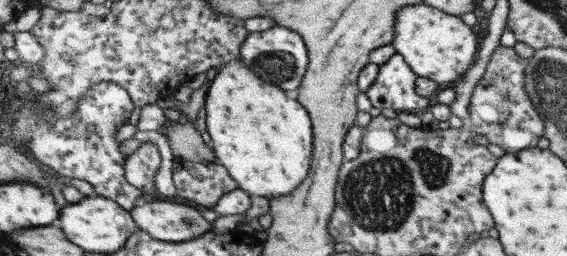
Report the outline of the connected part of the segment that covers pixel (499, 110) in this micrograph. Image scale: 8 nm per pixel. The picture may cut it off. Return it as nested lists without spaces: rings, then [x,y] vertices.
[[[499,45],[472,93],[469,111],[473,132],[485,135],[490,143],[501,146],[509,154],[537,147],[547,130],[526,89],[529,63],[515,49]]]

